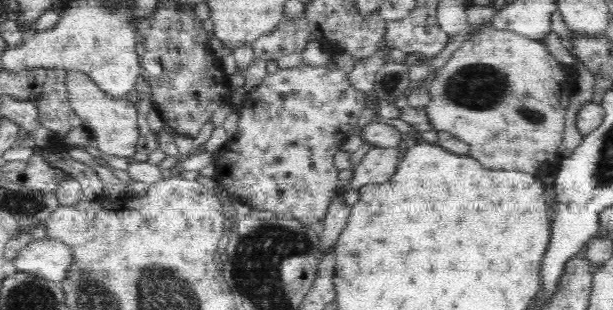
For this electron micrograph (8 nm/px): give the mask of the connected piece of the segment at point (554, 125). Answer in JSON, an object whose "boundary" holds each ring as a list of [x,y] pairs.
{"boundary":[[[484,25],[484,28],[476,29],[470,34],[469,40],[455,50],[451,58],[433,74],[432,82],[428,84],[430,90],[431,101],[425,106],[425,111],[430,121],[431,128],[436,132],[447,132],[459,138],[462,142],[466,142],[470,146],[470,156],[476,158],[482,166],[492,170],[516,170],[532,175],[538,172],[546,171],[549,166],[554,166],[561,162],[561,153],[559,146],[562,142],[564,134],[564,115],[569,104],[569,98],[575,93],[577,81],[575,77],[570,75],[567,66],[558,62],[554,56],[549,53],[548,47],[538,40],[526,38],[512,31],[498,30],[490,25]]]}

